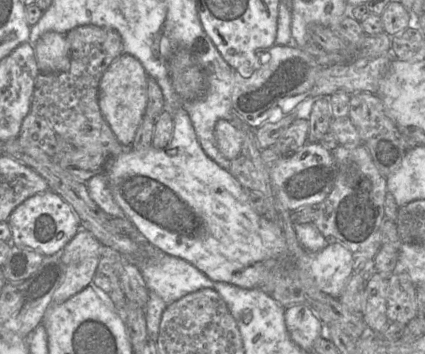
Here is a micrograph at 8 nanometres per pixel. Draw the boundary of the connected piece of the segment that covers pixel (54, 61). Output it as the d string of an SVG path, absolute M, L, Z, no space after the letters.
M49 31L34 45L39 73L58 73L68 70L70 63L66 35Z

